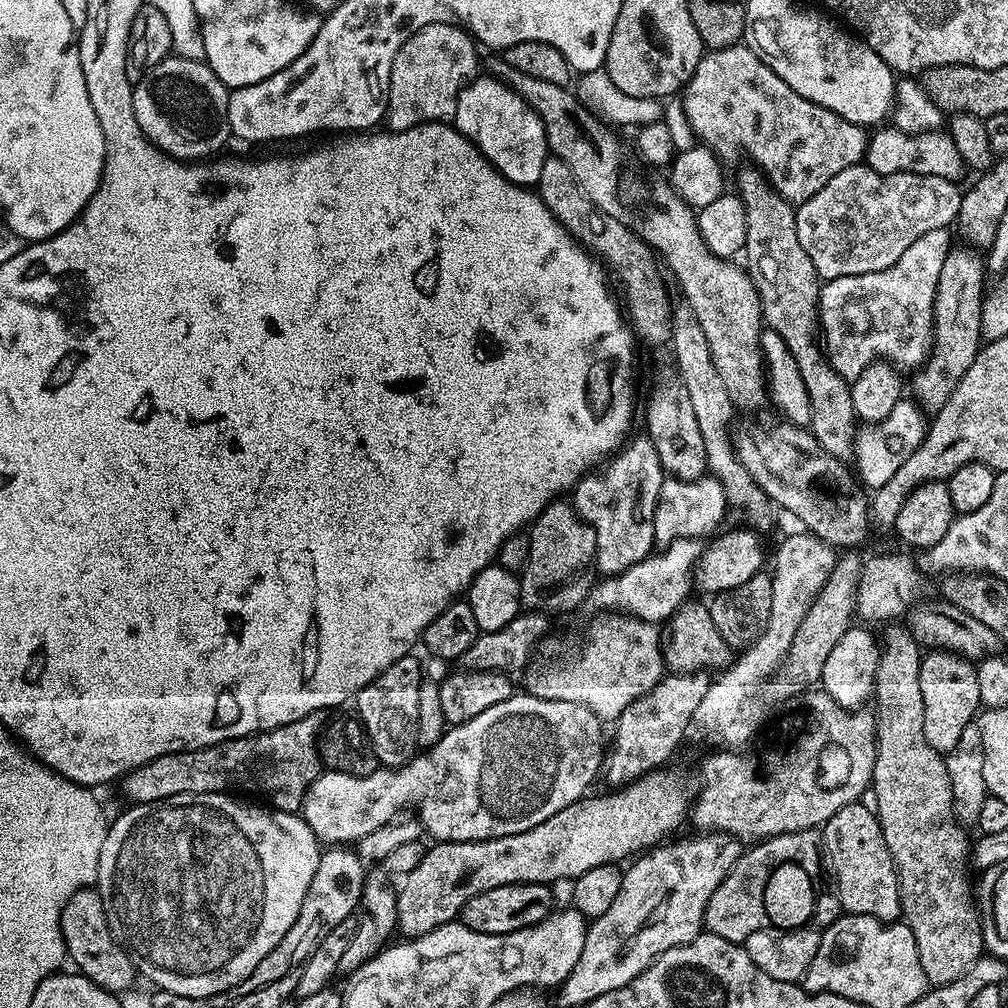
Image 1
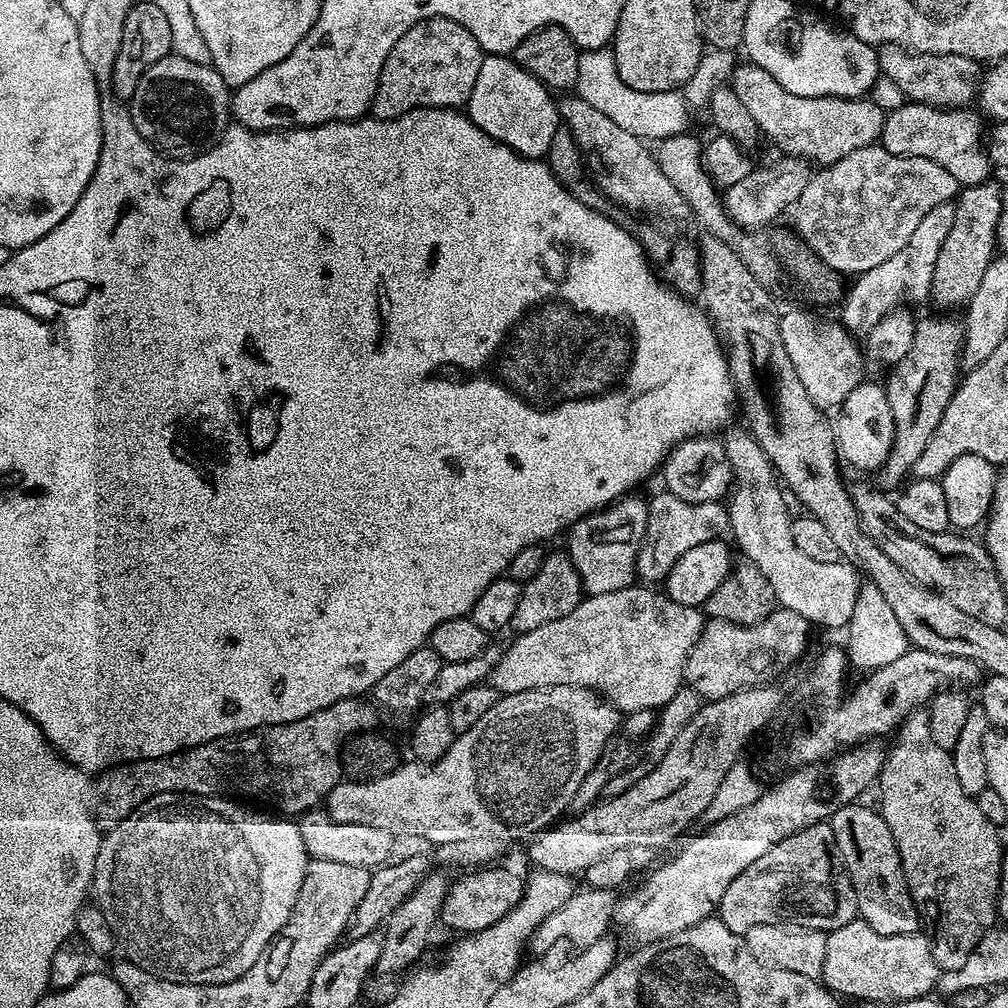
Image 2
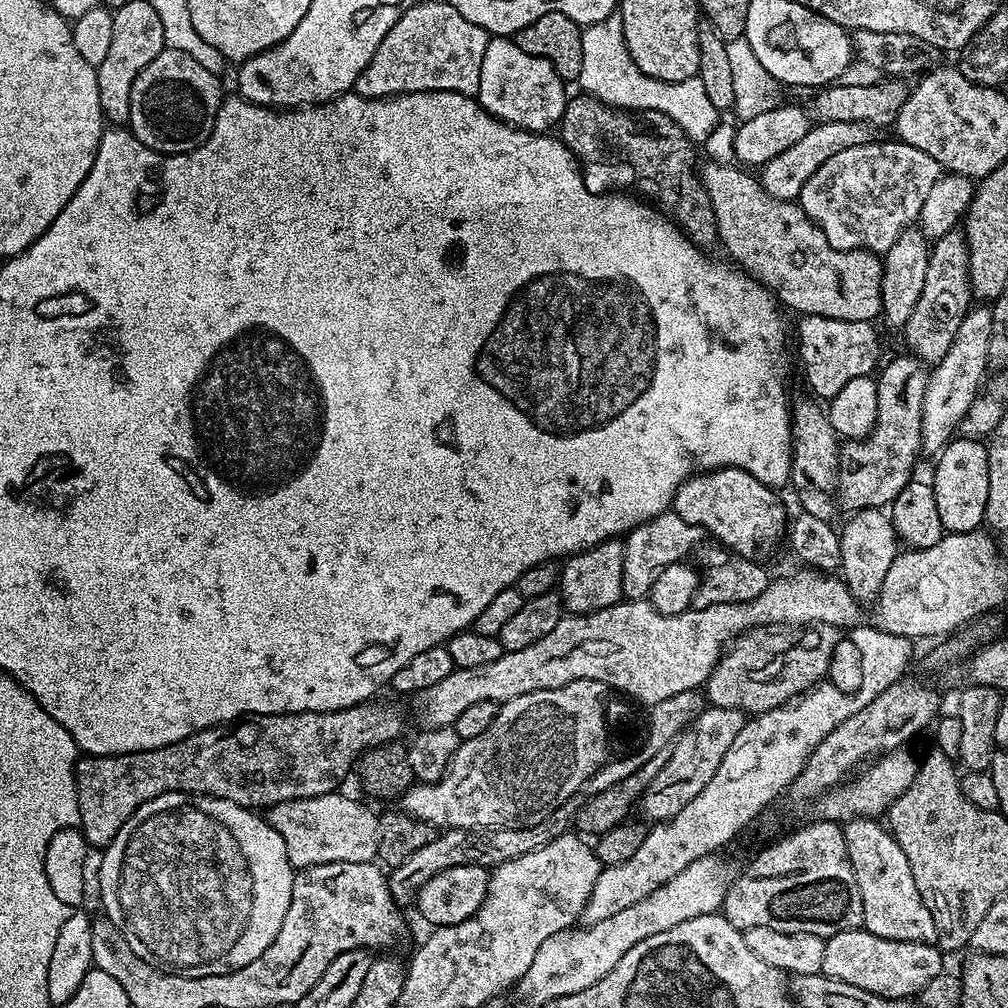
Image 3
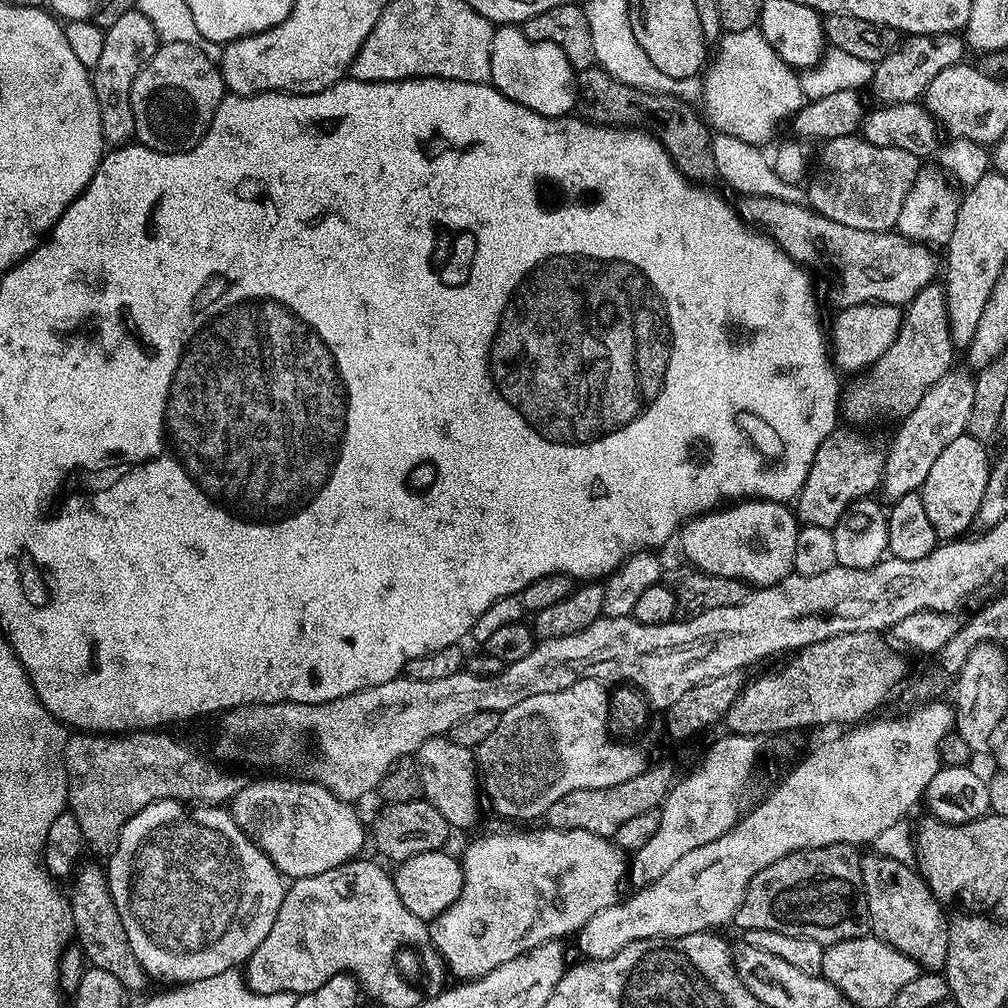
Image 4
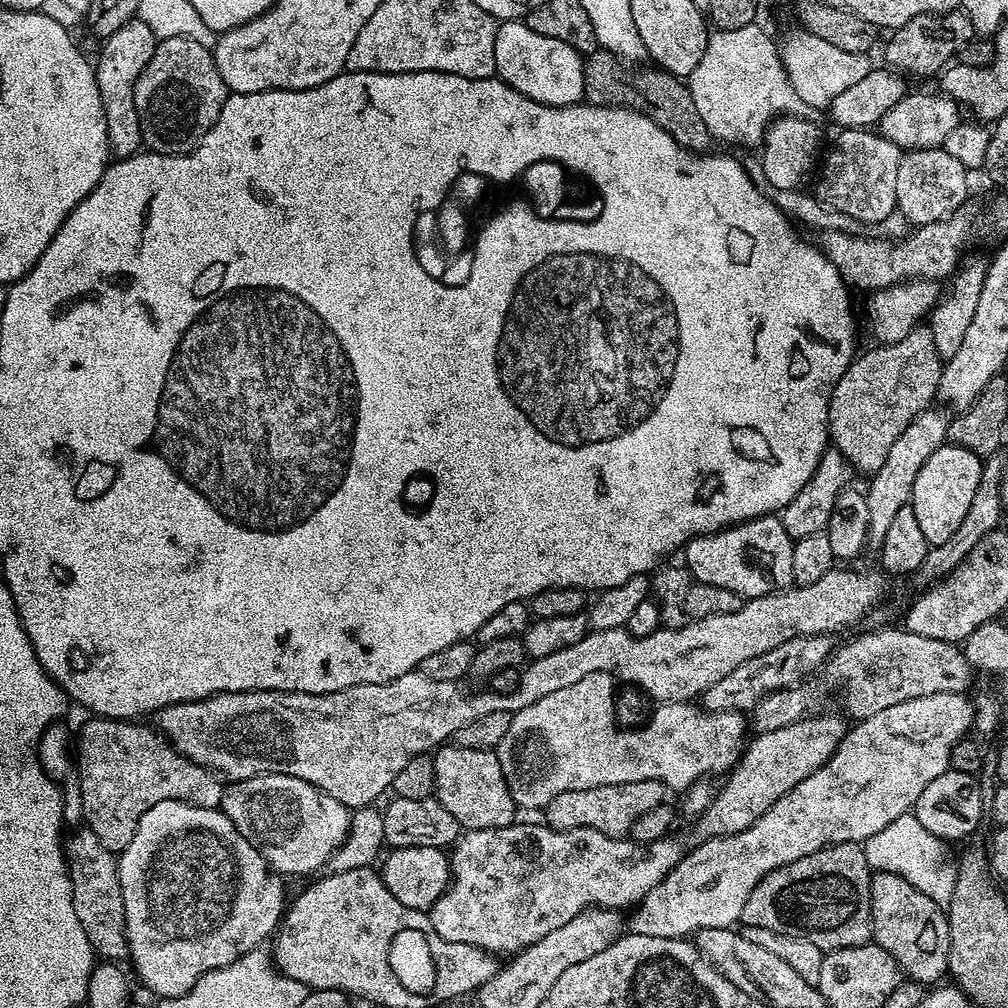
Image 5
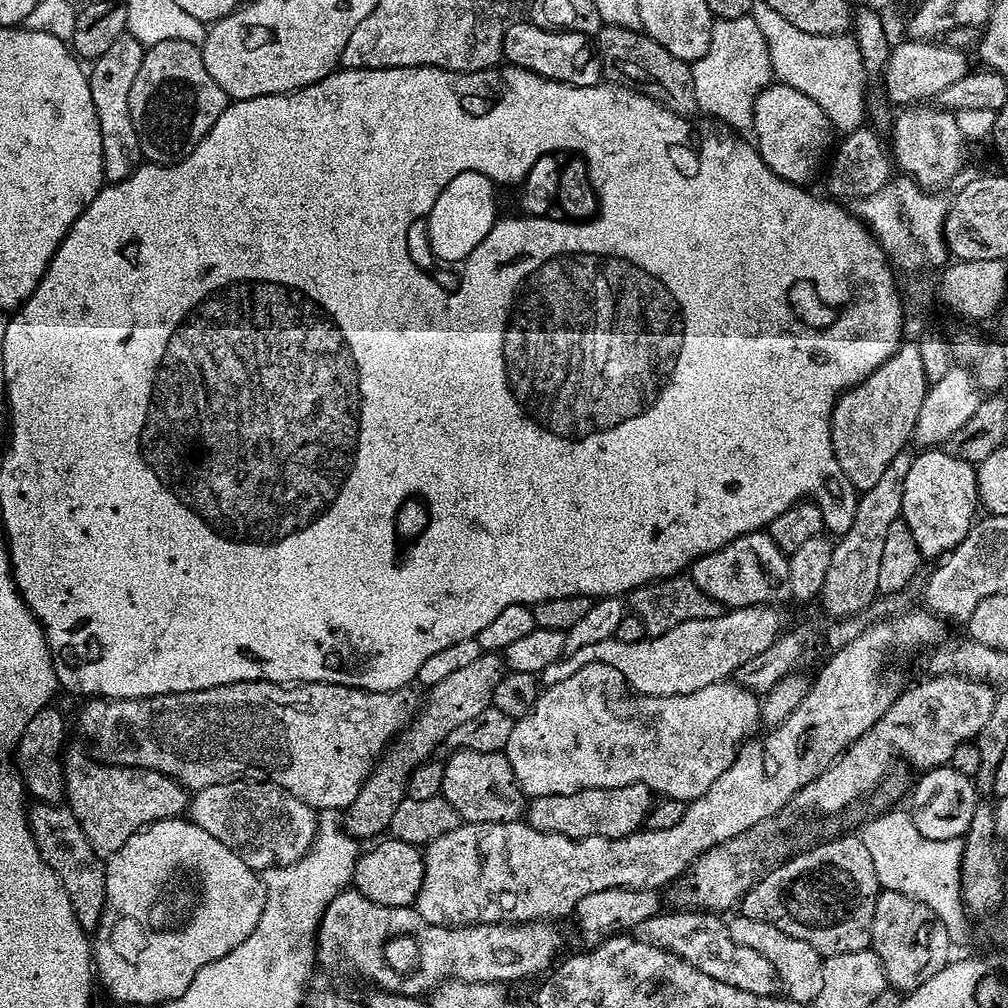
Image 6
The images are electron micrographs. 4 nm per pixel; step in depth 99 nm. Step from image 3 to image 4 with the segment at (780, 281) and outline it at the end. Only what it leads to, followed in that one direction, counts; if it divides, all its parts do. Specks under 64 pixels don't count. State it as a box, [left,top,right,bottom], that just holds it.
[738,195,936,310]

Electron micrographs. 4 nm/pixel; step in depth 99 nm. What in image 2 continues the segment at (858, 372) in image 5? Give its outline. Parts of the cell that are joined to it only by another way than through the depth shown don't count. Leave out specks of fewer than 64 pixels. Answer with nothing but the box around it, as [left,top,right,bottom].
[930,183,1002,309]

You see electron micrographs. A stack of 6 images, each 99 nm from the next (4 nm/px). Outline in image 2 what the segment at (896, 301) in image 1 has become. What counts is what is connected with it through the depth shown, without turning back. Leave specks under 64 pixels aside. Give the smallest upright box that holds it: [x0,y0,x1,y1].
[839,202,956,330]

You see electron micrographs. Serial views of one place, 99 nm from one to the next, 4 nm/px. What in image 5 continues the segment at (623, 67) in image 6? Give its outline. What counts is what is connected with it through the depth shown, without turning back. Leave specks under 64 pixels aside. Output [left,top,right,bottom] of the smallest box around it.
[584,50,710,154]

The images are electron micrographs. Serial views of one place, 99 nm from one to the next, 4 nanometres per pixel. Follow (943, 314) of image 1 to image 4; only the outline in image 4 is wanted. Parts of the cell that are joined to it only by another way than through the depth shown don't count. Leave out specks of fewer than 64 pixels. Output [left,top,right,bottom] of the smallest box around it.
[794,426,885,529]

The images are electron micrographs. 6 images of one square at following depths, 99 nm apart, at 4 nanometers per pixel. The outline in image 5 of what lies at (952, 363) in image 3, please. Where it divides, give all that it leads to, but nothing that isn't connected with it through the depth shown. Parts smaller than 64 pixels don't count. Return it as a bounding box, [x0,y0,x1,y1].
[866,410,949,550]

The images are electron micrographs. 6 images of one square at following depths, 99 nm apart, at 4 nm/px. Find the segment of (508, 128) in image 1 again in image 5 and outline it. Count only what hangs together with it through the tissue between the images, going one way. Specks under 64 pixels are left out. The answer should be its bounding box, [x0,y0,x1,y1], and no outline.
[494,20,586,108]

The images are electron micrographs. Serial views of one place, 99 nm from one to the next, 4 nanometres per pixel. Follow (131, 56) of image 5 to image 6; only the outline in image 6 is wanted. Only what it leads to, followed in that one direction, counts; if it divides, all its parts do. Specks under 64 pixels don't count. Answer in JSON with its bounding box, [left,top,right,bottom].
[88,34,145,182]

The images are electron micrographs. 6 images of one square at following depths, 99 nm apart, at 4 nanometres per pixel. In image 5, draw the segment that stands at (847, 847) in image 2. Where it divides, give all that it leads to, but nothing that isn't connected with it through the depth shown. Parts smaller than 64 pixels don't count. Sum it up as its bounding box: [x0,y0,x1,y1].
[870,871,950,986]

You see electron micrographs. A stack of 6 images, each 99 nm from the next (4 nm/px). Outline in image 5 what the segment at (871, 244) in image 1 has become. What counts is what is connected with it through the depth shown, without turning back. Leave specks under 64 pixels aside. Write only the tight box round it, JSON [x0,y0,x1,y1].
[818,128,902,224]

